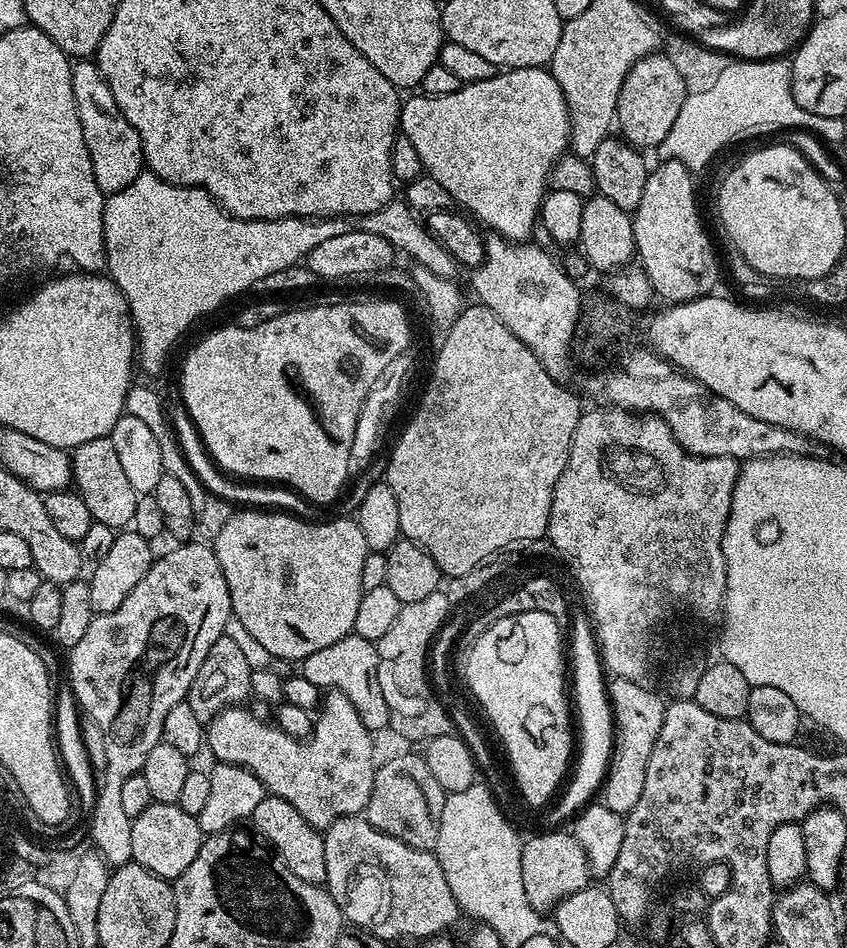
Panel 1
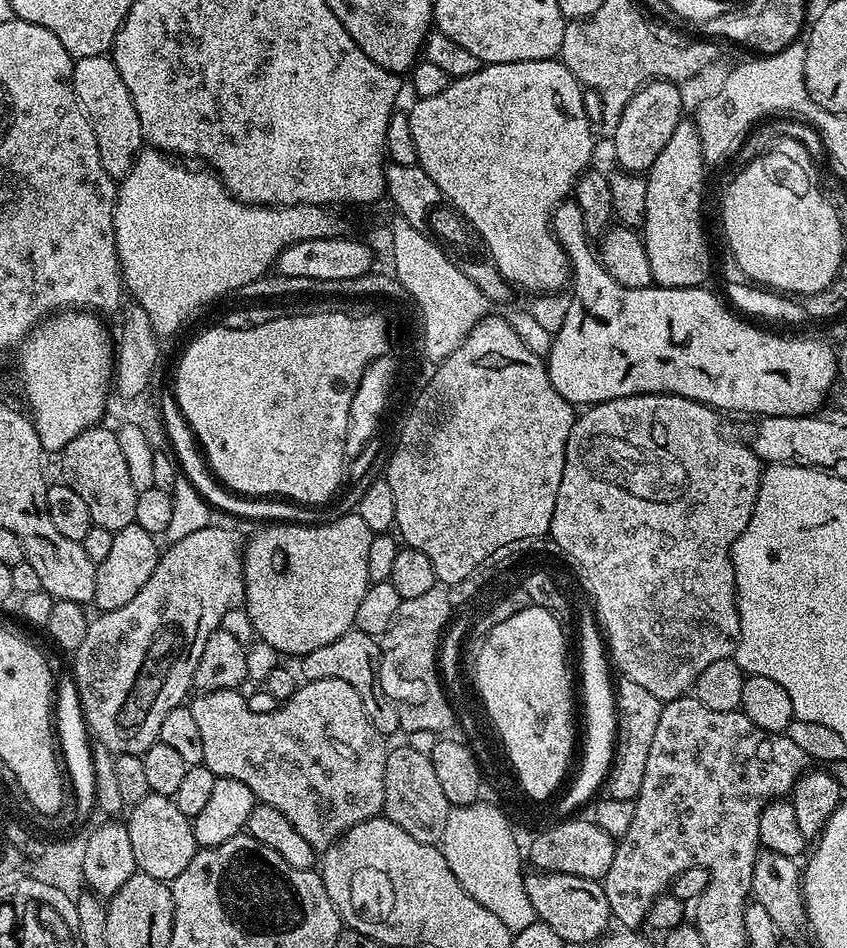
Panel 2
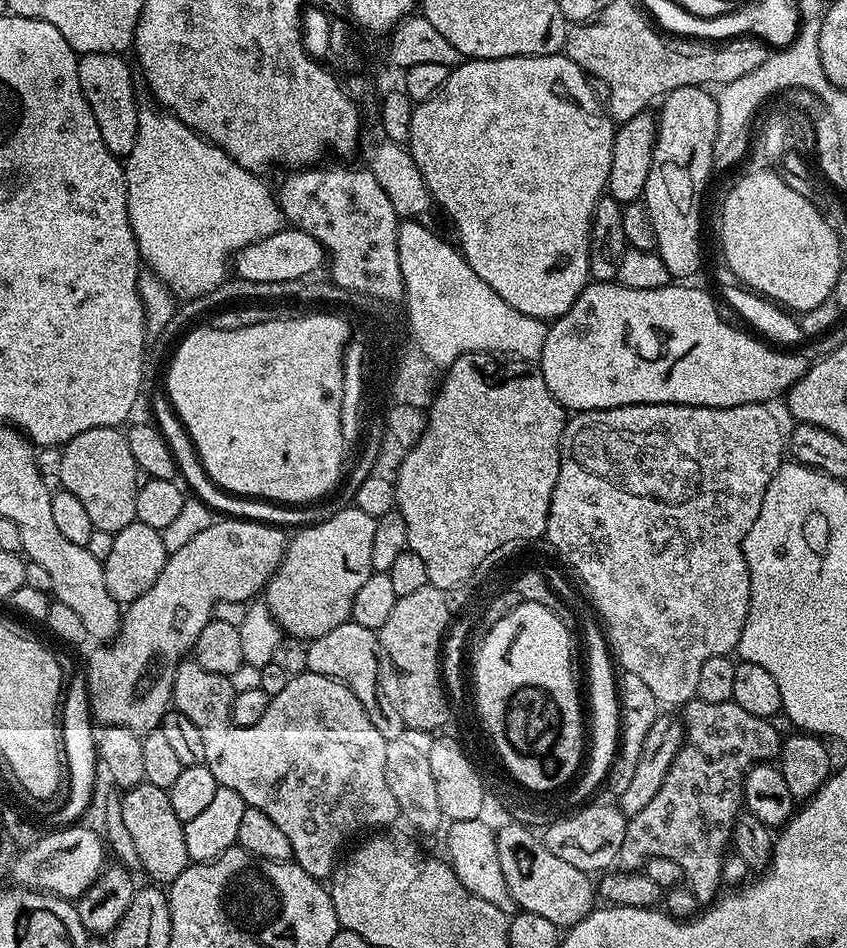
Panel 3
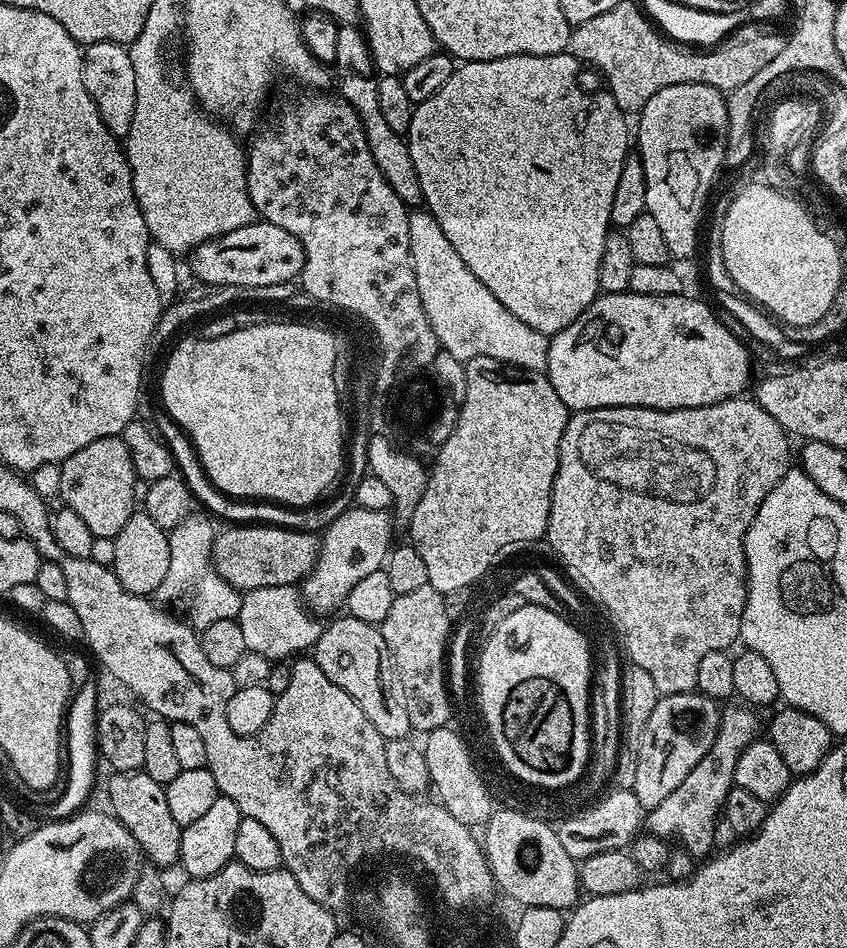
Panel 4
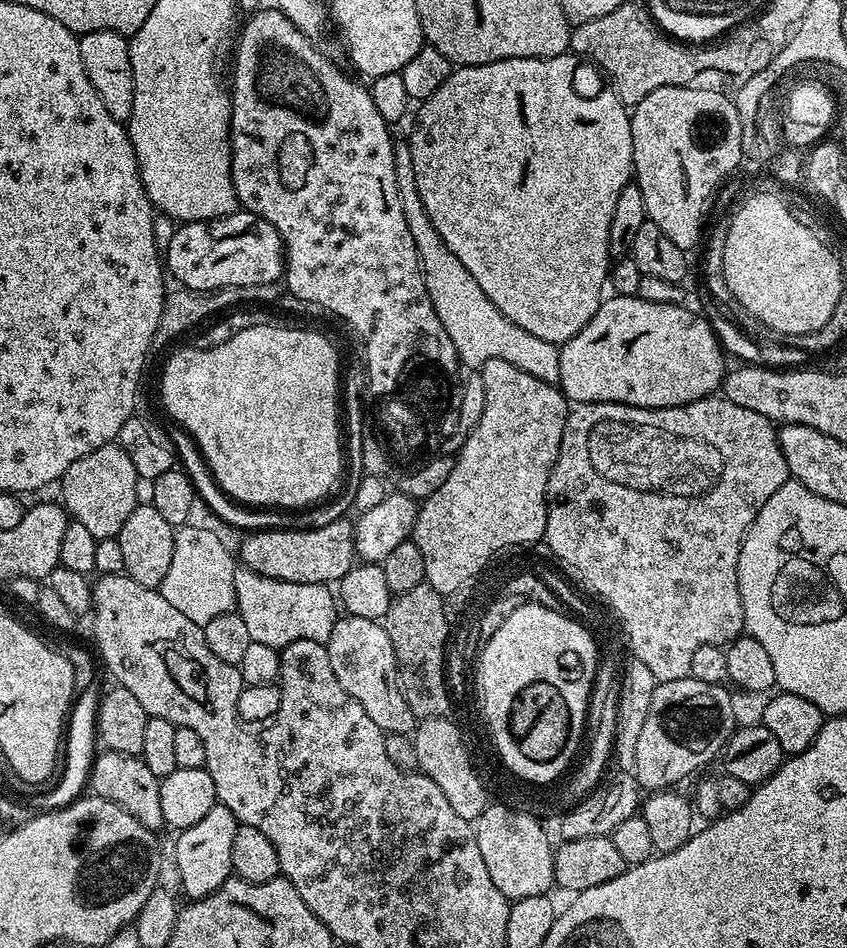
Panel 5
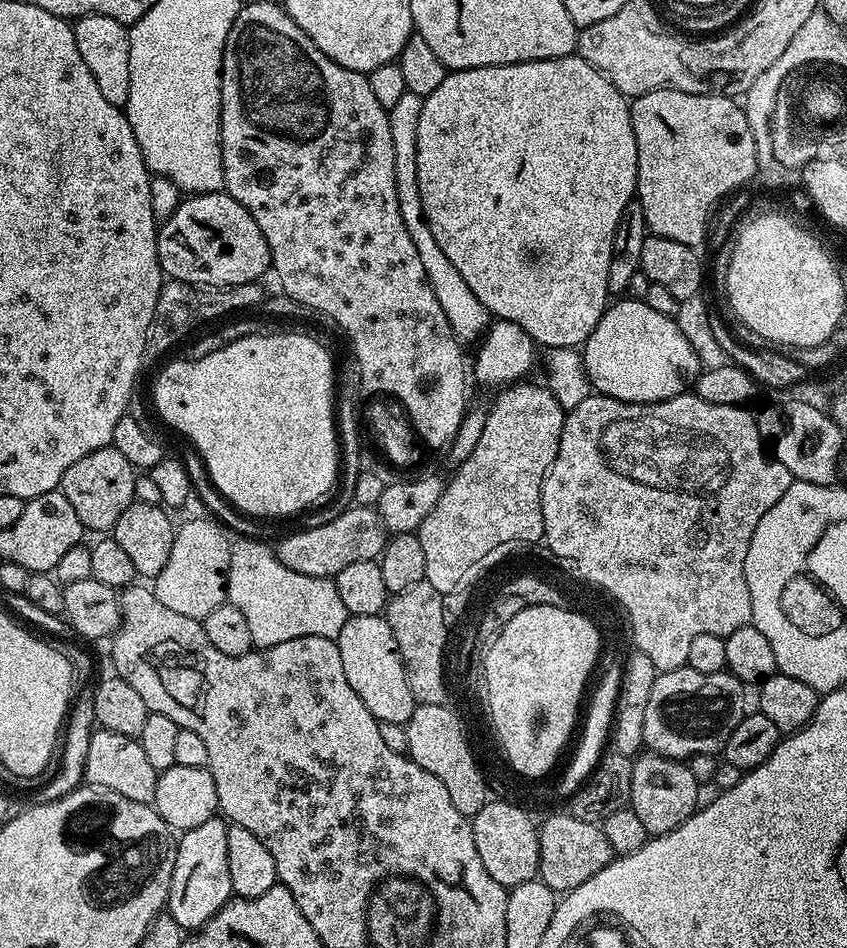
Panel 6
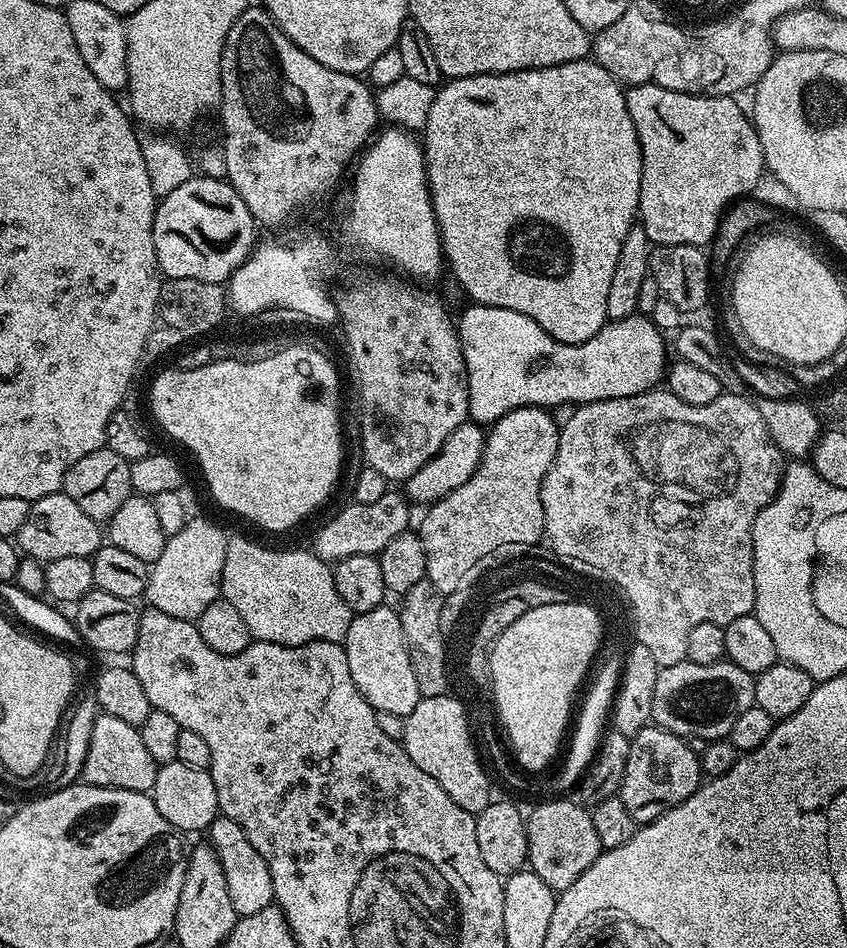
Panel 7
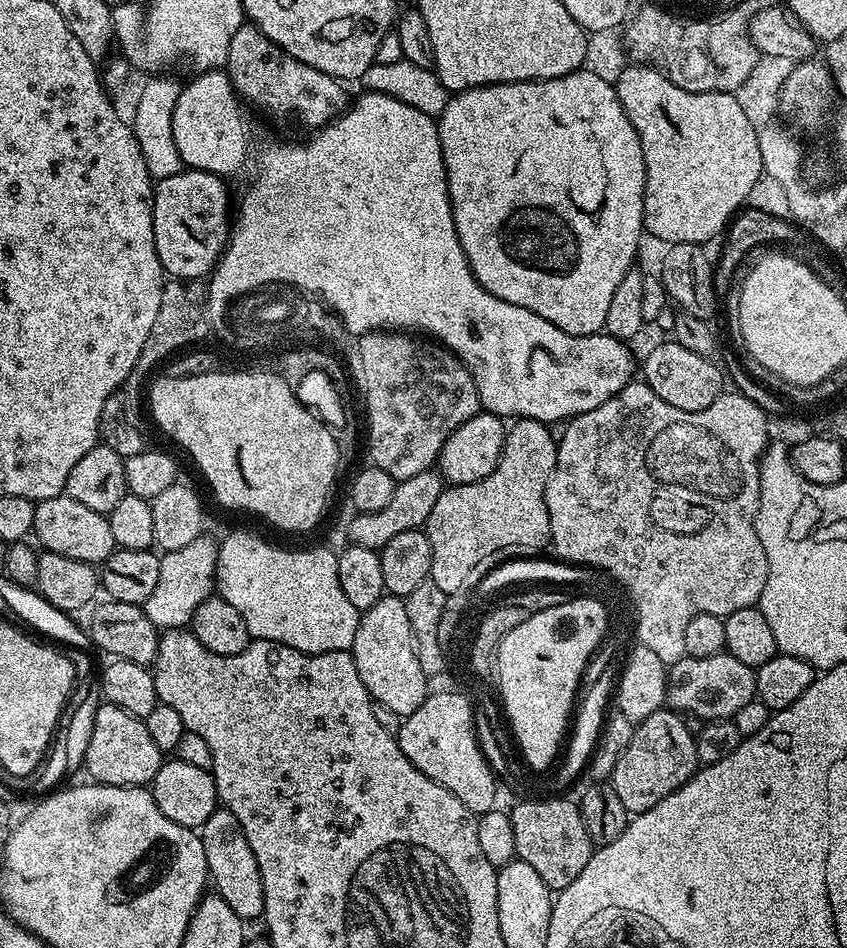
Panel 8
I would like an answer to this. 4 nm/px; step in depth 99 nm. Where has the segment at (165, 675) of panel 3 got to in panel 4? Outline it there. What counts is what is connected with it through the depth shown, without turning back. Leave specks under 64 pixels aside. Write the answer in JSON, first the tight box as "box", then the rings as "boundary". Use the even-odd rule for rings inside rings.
{"box":[212,526,318,592],"boundary":[[[228,526],[212,544],[212,565],[230,586],[249,592],[262,586],[296,586],[316,564],[318,540],[311,531],[283,526]]]}

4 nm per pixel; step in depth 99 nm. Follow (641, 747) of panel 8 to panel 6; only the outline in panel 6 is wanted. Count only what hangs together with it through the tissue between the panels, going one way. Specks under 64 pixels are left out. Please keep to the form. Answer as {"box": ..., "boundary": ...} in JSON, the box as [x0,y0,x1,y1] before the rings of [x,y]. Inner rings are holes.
{"box":[628,751,701,837],"boundary":[[[645,751],[633,759],[628,804],[634,810],[634,814],[638,814],[642,826],[646,826],[649,837],[661,836],[678,826],[682,826],[682,822],[686,822],[686,818],[690,818],[696,813],[697,807],[701,803],[700,784],[688,767],[689,765],[683,760],[671,760],[665,756],[659,756],[657,752]]]}

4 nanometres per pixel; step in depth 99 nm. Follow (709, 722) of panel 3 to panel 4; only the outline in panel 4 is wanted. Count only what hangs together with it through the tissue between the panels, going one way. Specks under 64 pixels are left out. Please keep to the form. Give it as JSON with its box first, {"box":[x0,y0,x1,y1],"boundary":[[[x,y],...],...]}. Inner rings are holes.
{"box":[642,707,762,858],"boundary":[[[725,707],[720,713],[720,725],[714,742],[700,762],[686,774],[686,778],[672,791],[658,806],[647,809],[642,824],[647,835],[658,836],[661,840],[677,840],[679,847],[687,852],[689,857],[704,858],[713,851],[715,842],[716,820],[721,819],[722,809],[726,802],[726,794],[734,787],[734,766],[746,746],[754,743],[758,738],[762,724],[756,721],[751,707]],[[673,836],[673,837],[672,837]],[[712,848],[712,849],[711,849]],[[709,851],[709,852],[708,852]],[[708,852],[708,853],[707,853]]]}

